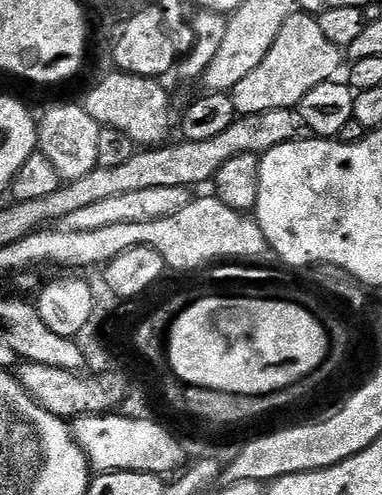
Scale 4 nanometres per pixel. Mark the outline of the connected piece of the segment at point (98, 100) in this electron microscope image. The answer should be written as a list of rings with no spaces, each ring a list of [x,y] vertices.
[[[116,71],[96,82],[83,99],[87,114],[101,127],[125,131],[138,146],[154,148],[166,144],[171,133],[171,101],[158,78]]]

